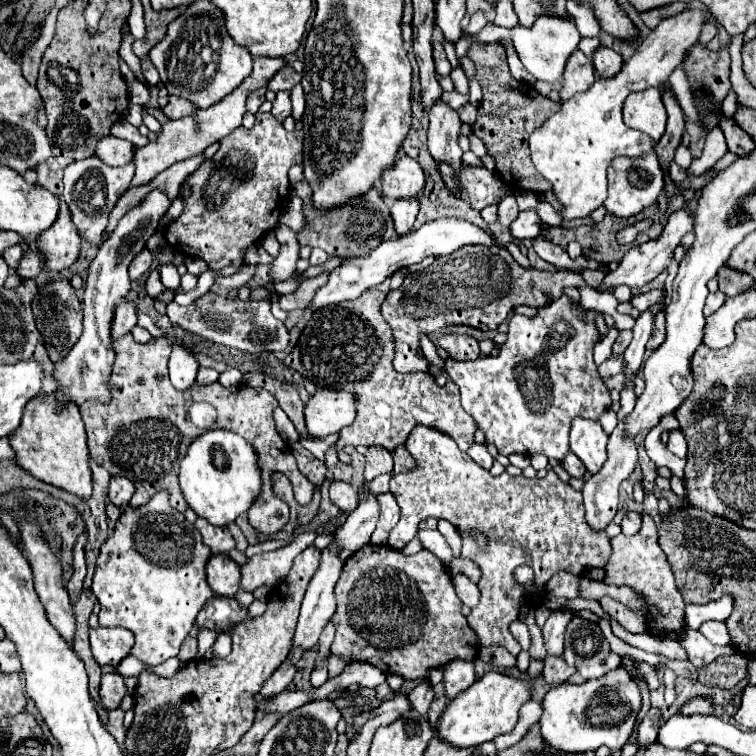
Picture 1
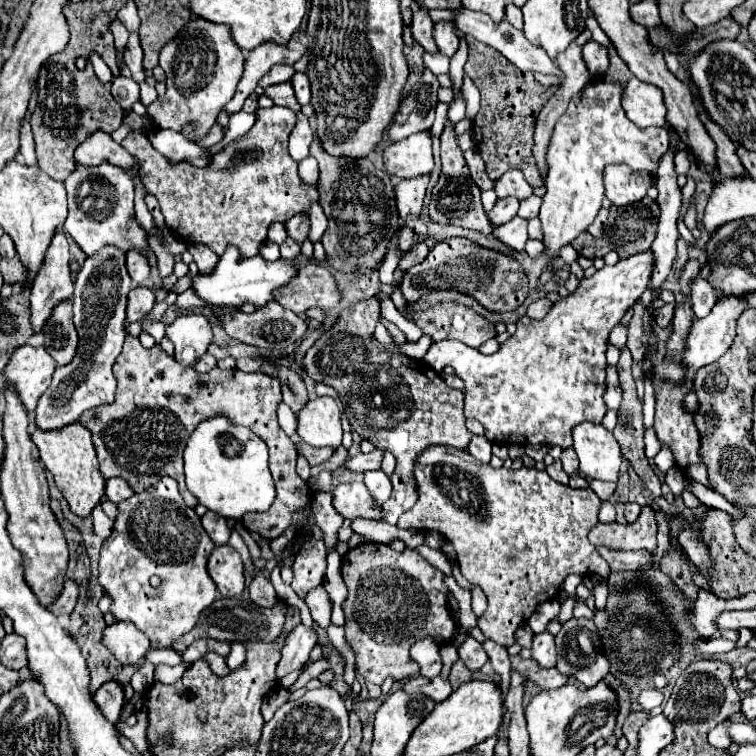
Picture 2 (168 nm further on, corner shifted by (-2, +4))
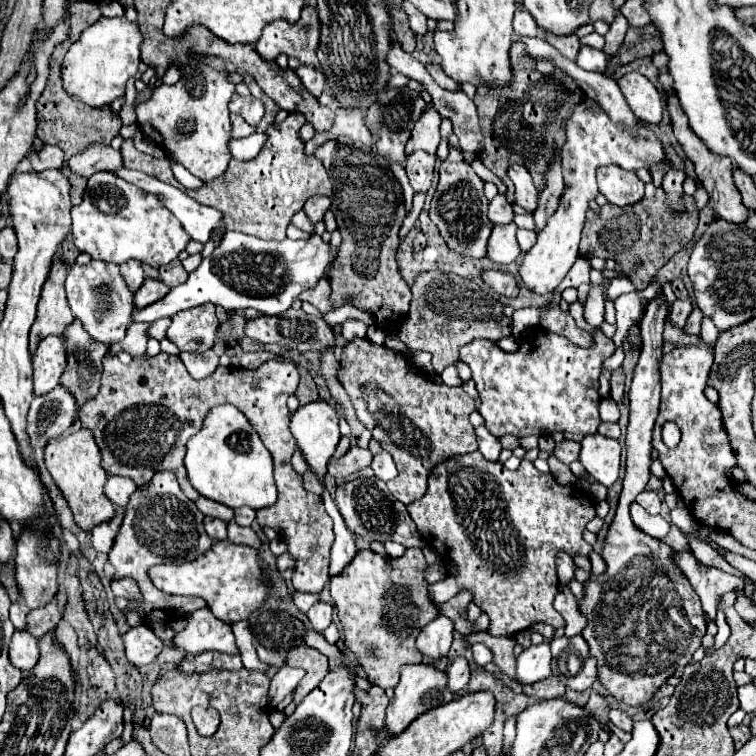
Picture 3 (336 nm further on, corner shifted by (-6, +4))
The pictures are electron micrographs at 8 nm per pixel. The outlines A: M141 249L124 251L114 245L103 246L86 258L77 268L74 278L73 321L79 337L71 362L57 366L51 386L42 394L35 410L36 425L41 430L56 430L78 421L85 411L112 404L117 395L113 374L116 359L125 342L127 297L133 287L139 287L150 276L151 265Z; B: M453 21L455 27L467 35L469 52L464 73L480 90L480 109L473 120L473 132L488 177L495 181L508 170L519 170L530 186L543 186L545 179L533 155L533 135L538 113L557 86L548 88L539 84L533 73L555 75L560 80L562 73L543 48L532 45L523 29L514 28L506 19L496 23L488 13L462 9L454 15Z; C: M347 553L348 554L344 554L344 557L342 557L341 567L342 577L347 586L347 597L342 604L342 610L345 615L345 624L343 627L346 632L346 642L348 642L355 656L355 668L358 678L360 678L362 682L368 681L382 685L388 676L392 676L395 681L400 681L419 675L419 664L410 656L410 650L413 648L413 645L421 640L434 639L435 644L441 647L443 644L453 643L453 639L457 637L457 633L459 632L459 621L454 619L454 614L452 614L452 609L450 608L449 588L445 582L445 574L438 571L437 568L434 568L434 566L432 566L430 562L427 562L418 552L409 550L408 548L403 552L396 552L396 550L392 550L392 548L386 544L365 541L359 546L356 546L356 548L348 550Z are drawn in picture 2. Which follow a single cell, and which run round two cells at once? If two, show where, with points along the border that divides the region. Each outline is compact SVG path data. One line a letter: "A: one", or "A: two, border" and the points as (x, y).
A: two, border (127, 251), (125, 254), (125, 265), (132, 287)
B: two, border (467, 35), (471, 35), (475, 39), (497, 49), (515, 66), (529, 70), (532, 73)
C: one

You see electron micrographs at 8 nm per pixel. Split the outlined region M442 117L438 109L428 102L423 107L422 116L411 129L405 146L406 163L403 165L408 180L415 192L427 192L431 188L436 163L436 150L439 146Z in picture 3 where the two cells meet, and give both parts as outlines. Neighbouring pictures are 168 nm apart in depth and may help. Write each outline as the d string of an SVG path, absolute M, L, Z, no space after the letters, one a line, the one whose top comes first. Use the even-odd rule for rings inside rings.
M428 102L423 107L422 116L414 127L411 129L410 138L405 146L406 155L411 154L415 150L424 150L429 154L436 154L439 146L440 125L442 117L438 113L438 109L433 106L432 102Z
M415 150L407 154L406 163L403 165L408 174L408 180L415 192L427 192L431 188L435 170L436 155L424 150Z

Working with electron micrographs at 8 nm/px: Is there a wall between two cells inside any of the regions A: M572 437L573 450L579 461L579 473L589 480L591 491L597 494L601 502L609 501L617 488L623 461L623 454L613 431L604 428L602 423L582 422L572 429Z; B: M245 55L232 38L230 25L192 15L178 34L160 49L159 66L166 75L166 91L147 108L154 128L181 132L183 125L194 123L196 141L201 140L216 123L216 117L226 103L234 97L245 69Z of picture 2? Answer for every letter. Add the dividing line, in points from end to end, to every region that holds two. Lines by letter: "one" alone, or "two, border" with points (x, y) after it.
A: two, border (589, 480), (597, 478), (616, 481)
B: one

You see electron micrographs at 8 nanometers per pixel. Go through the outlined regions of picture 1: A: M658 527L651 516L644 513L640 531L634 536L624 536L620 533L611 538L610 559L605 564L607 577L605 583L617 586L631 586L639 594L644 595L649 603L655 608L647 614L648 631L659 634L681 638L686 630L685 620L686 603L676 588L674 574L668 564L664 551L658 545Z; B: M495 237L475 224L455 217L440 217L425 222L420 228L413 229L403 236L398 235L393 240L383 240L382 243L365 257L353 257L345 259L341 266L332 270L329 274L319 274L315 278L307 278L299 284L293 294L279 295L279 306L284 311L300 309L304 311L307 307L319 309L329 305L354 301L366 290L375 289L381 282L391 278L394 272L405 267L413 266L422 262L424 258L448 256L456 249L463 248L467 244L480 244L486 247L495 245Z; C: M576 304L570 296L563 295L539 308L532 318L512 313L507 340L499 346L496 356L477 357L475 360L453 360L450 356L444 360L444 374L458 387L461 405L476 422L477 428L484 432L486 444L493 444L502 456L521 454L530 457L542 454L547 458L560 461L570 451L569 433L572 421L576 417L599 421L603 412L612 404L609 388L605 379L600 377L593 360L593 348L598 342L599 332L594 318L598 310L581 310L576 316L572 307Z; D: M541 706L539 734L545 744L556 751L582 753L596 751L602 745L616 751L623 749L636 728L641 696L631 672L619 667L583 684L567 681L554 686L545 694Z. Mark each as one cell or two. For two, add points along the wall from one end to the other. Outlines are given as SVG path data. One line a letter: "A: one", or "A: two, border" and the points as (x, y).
A: one
B: two, border (329, 274), (327, 280), (315, 292), (309, 302), (310, 305)
C: one
D: one

